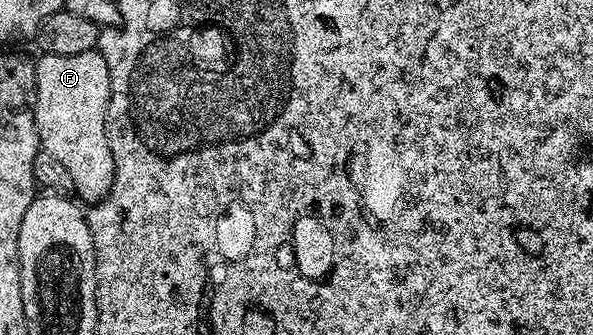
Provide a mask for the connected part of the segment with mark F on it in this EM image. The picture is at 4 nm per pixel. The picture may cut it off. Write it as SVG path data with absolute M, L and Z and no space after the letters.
M98 49L77 52L77 56L43 54L36 61L35 68L35 123L42 153L56 158L63 165L72 188L80 194L78 197L84 203L100 202L111 191L115 175L107 140L107 108L111 99L111 85L105 56Z

